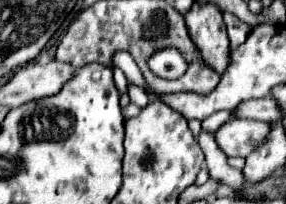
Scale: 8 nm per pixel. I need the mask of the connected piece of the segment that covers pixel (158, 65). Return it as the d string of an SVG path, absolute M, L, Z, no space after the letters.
M159 48L149 60L149 68L151 72L155 72L155 76L175 80L183 76L183 72L187 70L187 62L177 48Z

